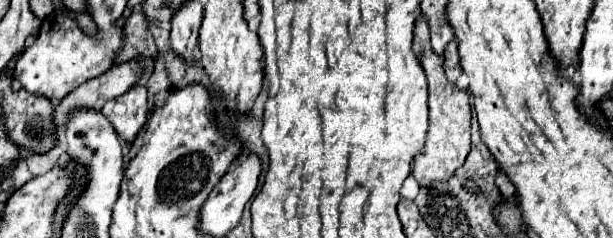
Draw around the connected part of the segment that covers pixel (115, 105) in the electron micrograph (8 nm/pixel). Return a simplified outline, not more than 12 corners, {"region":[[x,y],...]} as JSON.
{"region":[[146,87],[110,99],[102,113],[124,141],[148,117]]}

